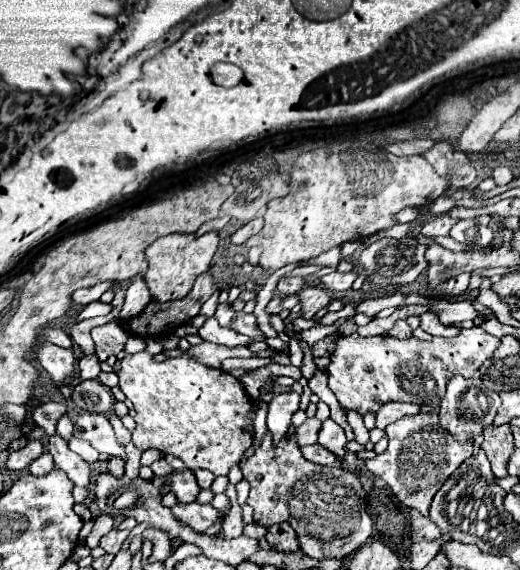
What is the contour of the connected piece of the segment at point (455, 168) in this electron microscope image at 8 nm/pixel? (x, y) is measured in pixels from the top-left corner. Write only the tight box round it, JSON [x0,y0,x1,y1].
[423,142,477,188]

